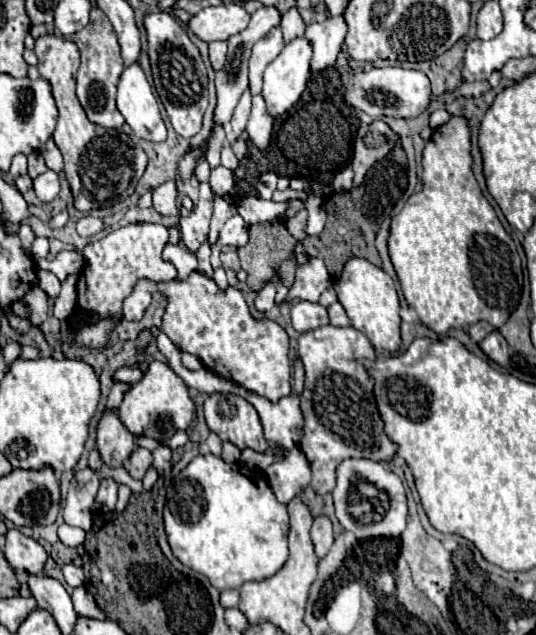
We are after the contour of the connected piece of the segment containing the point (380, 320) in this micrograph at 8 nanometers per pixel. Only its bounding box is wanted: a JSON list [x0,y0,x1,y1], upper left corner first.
[334,258,400,354]

